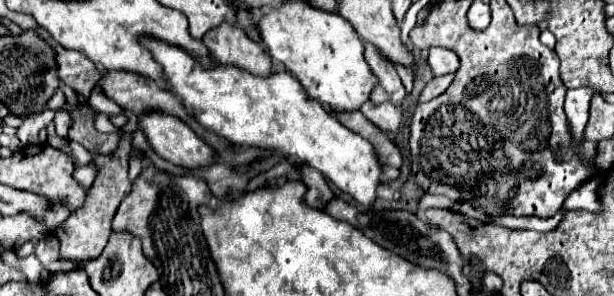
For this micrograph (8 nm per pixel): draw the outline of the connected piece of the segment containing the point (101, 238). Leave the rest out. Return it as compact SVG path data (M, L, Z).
M123 109L123 113L129 117L127 125L123 127L123 137L121 143L117 145L117 149L111 155L97 155L93 160L93 164L98 168L98 174L95 183L91 185L91 195L85 197L83 207L75 209L55 231L51 231L51 235L57 235L59 243L61 243L61 255L59 259L65 261L89 261L89 259L97 259L103 251L103 247L109 241L111 235L111 221L115 217L115 211L119 207L119 203L123 201L123 197L129 195L131 183L127 177L129 171L129 153L131 153L131 135L133 131L139 129L137 125L137 115L131 113L129 109Z

